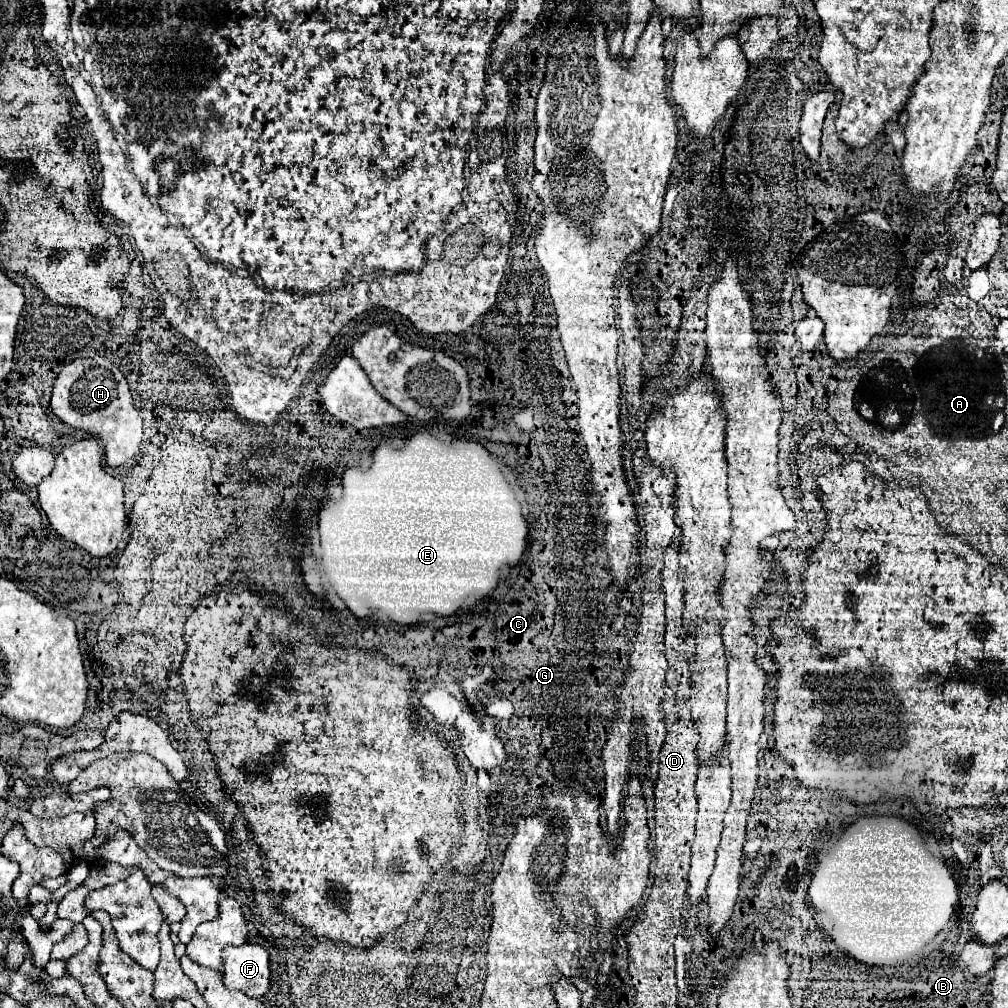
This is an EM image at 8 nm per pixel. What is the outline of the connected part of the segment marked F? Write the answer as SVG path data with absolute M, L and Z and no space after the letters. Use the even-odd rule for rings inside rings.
M259 944L229 946L223 952L225 986L241 990L249 998L263 998L271 988L271 958Z

